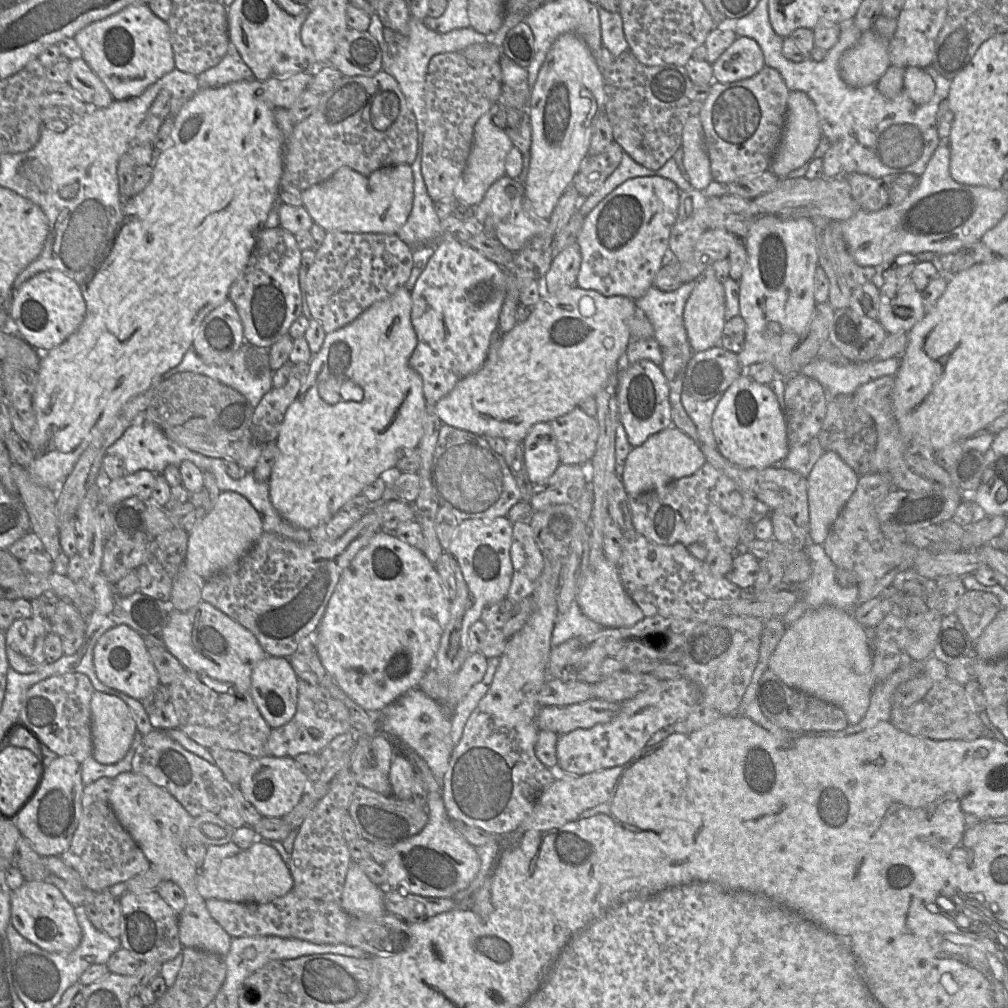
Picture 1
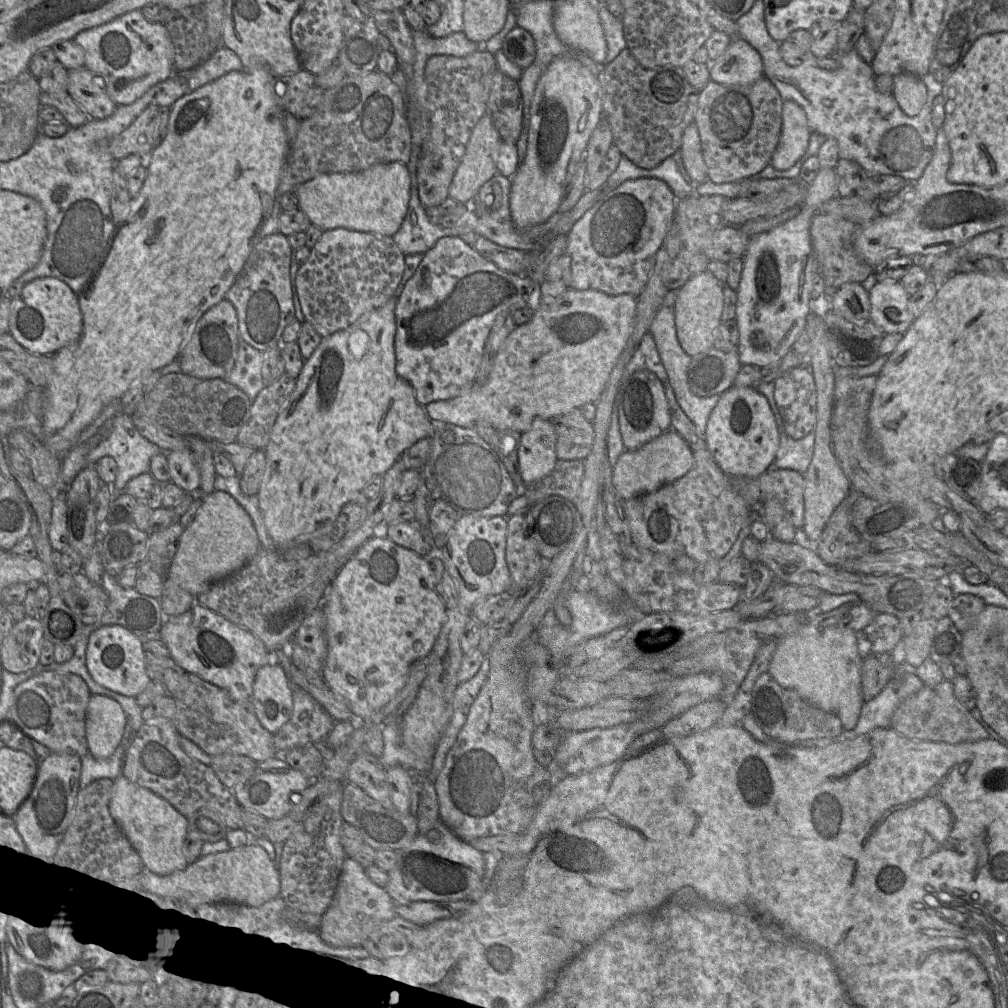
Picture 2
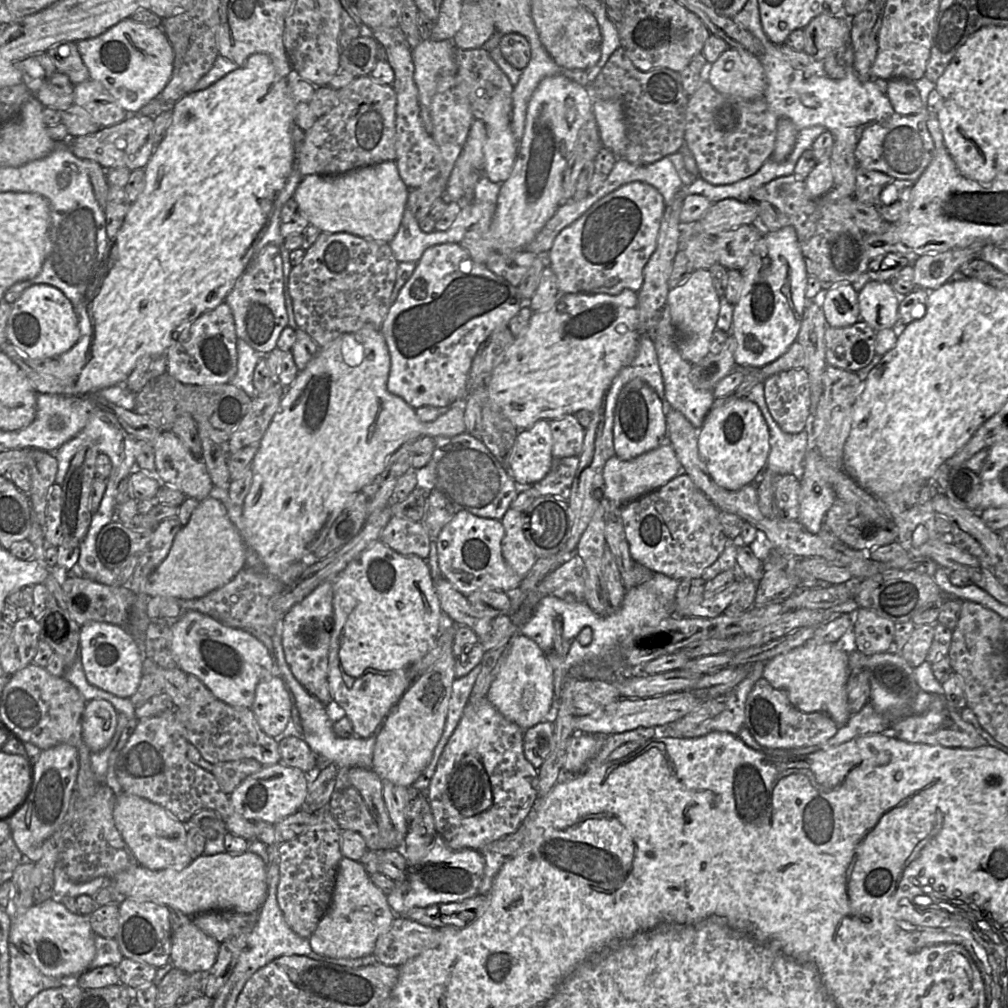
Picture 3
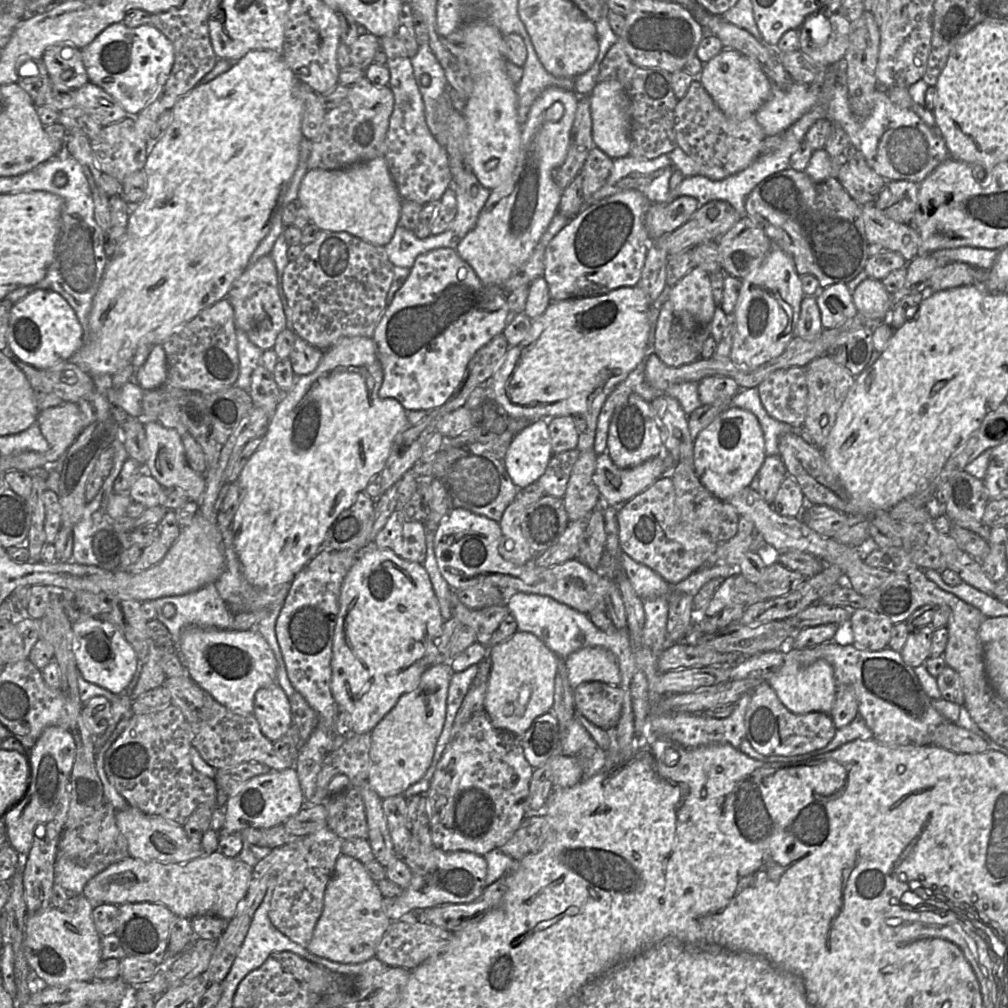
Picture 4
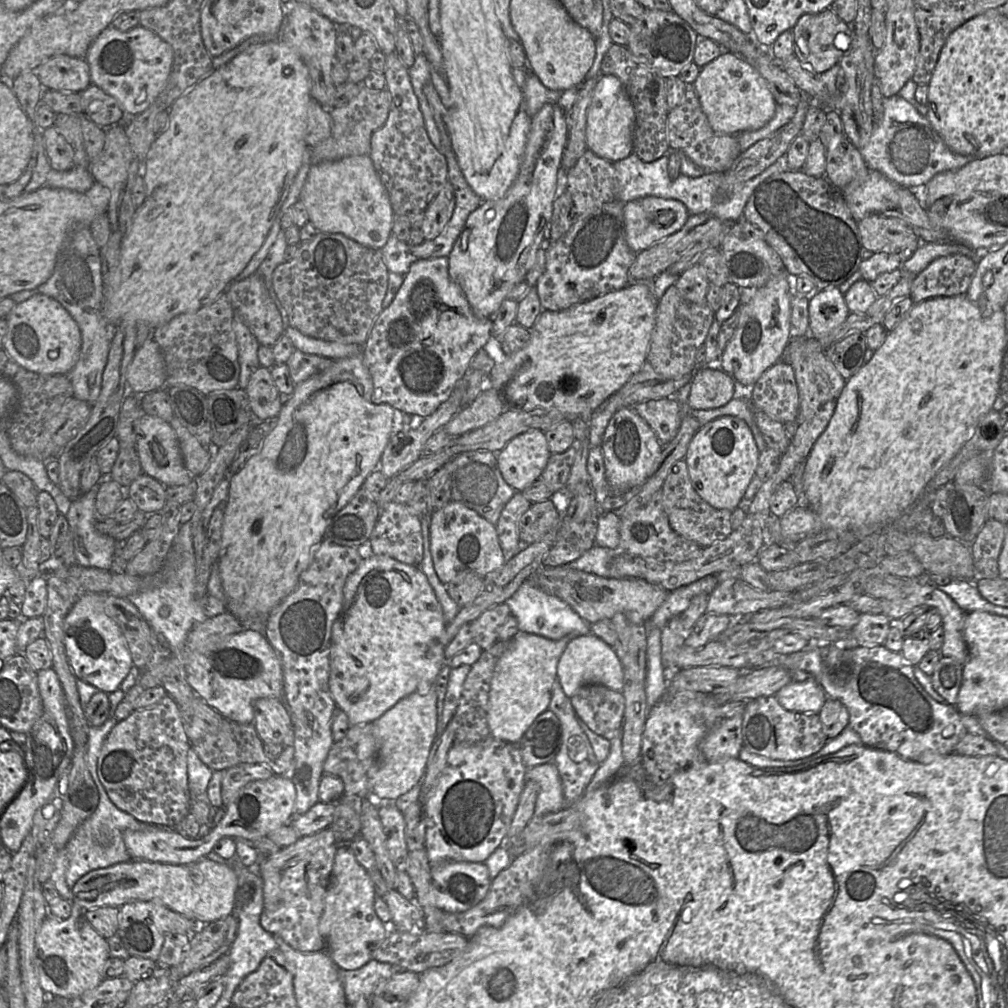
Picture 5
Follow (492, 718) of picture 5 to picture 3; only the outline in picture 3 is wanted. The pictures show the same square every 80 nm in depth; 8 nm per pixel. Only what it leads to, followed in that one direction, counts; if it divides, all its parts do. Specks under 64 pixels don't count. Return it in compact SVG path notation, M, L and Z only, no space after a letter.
M523 633L512 638L498 674L491 683L486 698L508 720L523 730L551 718L554 713L553 668L539 645Z

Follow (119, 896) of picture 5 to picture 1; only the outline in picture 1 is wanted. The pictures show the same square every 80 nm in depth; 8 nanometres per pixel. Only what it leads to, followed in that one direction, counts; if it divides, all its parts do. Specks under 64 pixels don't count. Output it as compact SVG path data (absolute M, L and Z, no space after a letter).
M258 840L248 849L224 858L214 868L200 869L196 887L205 899L215 898L238 903L268 903L287 894L293 888L289 865L280 853L268 843Z

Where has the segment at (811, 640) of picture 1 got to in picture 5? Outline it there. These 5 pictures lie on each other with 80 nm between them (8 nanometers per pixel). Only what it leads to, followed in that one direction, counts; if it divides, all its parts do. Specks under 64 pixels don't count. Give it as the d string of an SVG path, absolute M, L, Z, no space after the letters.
M813 678L802 682L792 680L774 696L784 709L806 714L818 714L827 701L827 696L822 686Z

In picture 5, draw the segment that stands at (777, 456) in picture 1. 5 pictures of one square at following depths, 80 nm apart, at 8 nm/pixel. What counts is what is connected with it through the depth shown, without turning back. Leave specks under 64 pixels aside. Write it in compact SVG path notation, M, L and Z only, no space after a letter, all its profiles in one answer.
M723 416L700 428L691 440L684 458L696 492L717 509L733 511L739 507L756 475L760 451L747 423L737 417Z

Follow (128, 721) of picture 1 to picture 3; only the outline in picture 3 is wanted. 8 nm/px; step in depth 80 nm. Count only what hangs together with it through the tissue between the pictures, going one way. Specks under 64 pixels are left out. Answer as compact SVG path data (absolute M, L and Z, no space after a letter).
M104 699L87 702L82 716L82 739L92 751L105 749L112 741L117 727L118 712Z

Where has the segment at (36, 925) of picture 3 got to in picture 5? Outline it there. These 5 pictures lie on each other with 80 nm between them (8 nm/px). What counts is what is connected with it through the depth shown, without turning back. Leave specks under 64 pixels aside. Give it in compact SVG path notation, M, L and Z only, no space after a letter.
M66 849L57 854L50 881L63 899L72 903L71 914L67 919L47 916L35 938L35 959L39 983L50 997L70 999L98 986L104 979L104 966L110 957L107 940L91 925L86 917L87 909L72 901L71 889L66 884L68 867Z

